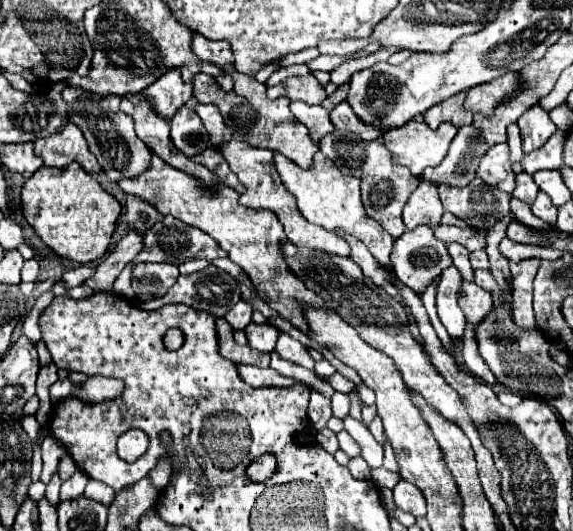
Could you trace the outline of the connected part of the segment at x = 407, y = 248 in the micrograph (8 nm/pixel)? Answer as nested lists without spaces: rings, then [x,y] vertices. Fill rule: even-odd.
[[[419,225],[411,231],[405,231],[399,239],[395,239],[395,247],[393,247],[393,253],[391,253],[391,263],[393,263],[393,271],[395,271],[397,279],[403,285],[411,287],[415,293],[423,293],[427,289],[427,285],[433,283],[435,277],[441,275],[443,269],[453,265],[451,255],[447,251],[447,245],[443,241],[439,241],[433,235],[433,229],[427,227],[427,225]]]

